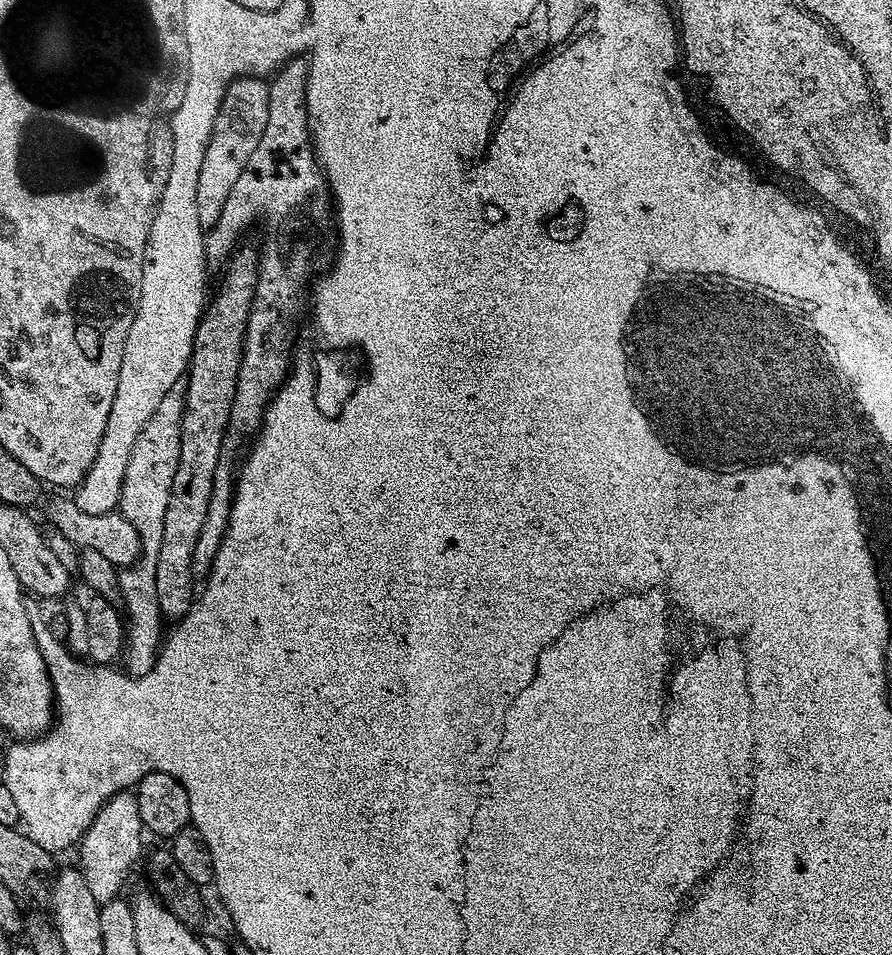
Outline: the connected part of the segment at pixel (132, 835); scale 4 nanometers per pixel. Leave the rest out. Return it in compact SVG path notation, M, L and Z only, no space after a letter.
M120 792L108 799L100 808L76 850L76 854L80 856L78 867L95 901L105 904L117 899L128 872L140 854L143 855L142 834L144 835L144 827L133 793Z

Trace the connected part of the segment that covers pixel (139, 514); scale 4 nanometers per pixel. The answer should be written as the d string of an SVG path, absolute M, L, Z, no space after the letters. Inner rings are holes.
M179 387L172 388L158 405L158 410L150 417L150 422L142 426L134 450L130 450L130 462L126 465L126 478L122 478L120 495L120 515L138 530L140 557L120 572L119 599L124 600L126 613L126 643L123 647L122 663L129 677L150 674L154 670L156 655L160 652L162 617L158 606L158 586L156 567L158 550L162 550L162 522L166 518L166 502L170 502L170 486L174 482L174 470L178 470L180 457L180 427L184 413L184 393Z

